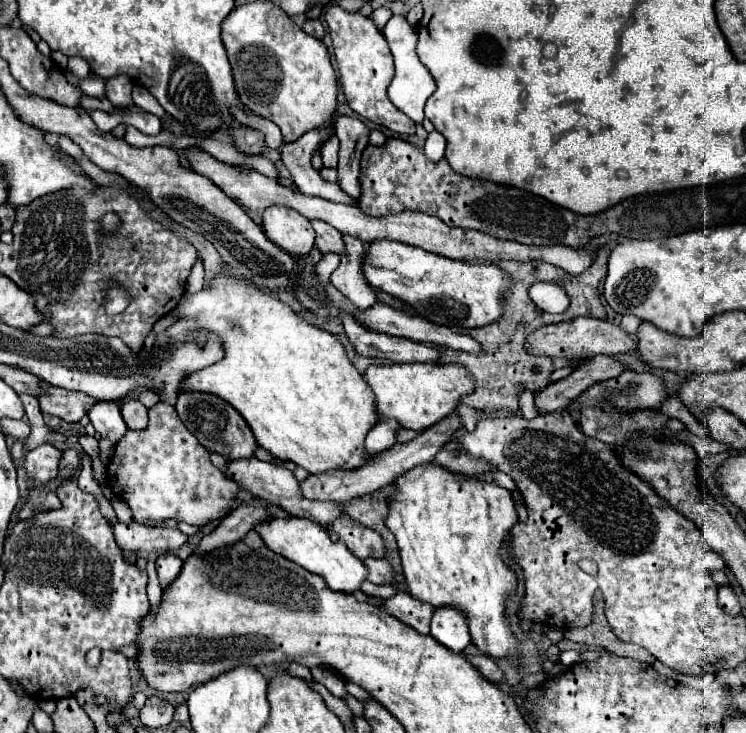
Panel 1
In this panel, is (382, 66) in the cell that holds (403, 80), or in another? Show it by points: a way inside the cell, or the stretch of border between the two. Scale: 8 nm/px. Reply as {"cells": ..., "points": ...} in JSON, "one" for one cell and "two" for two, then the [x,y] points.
{"cells":"two","points":[[382,29],[383,36],[385,36],[393,53],[395,65],[394,76],[387,90],[389,100],[403,114],[411,118],[416,125]]}

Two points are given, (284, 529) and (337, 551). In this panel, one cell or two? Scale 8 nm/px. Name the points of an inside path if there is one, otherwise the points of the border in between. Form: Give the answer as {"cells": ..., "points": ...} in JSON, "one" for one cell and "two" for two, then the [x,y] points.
{"cells":"one","points":[[320,555]]}

